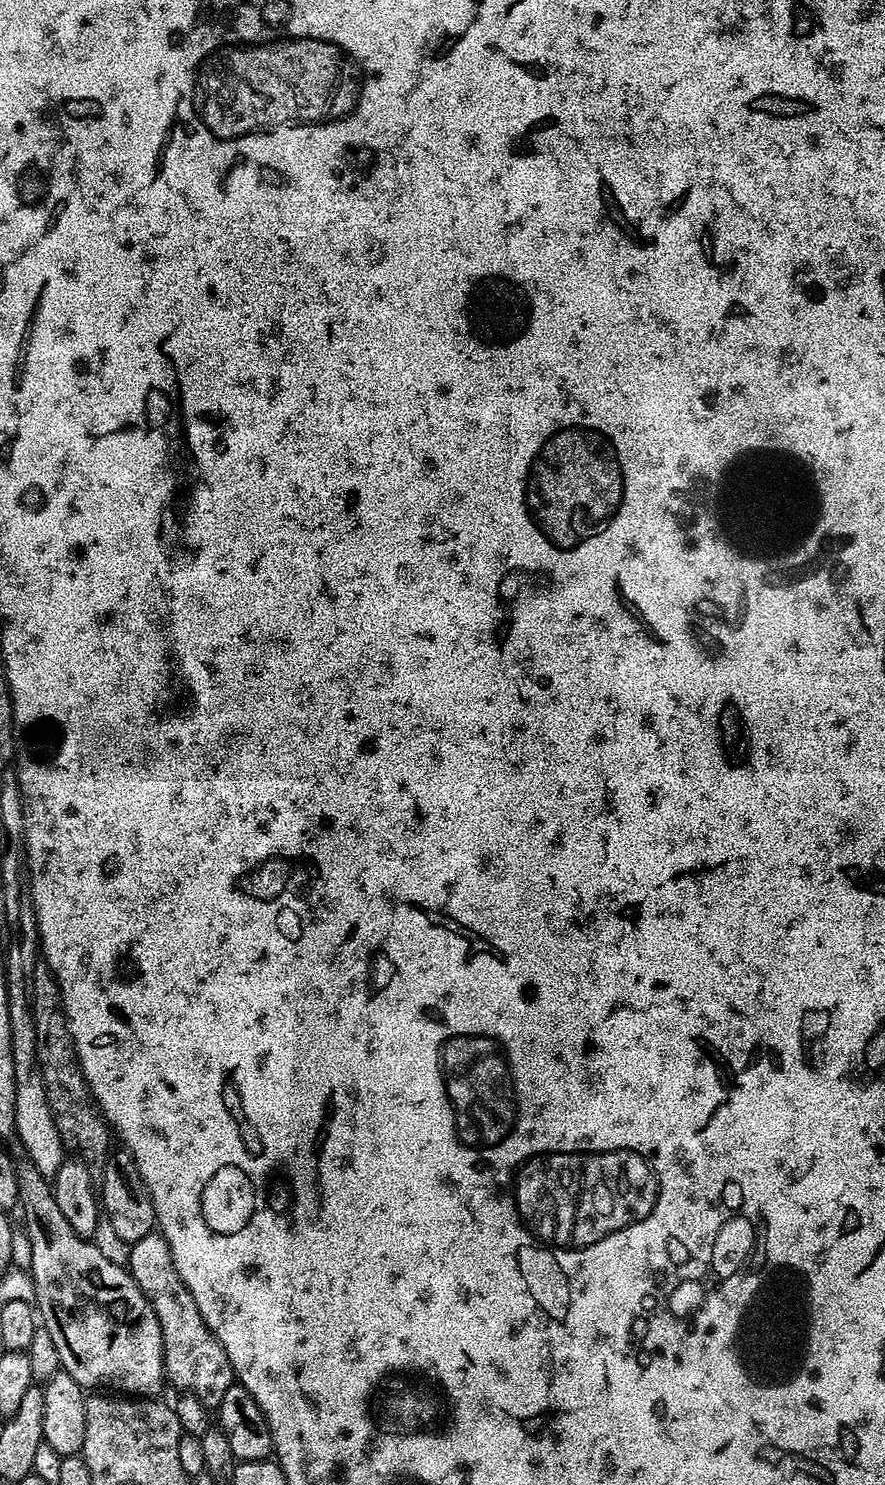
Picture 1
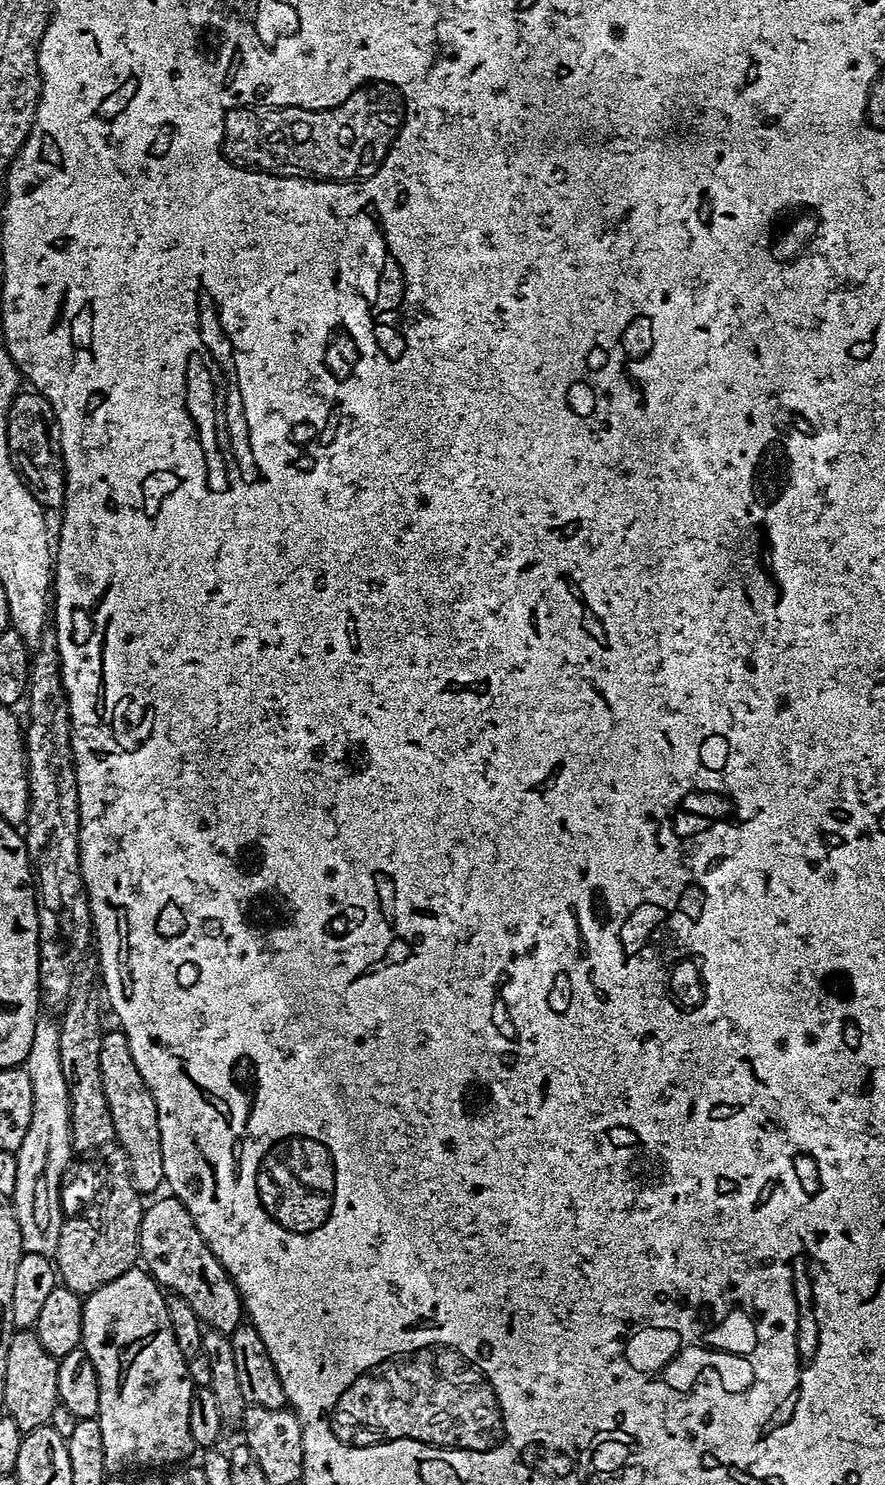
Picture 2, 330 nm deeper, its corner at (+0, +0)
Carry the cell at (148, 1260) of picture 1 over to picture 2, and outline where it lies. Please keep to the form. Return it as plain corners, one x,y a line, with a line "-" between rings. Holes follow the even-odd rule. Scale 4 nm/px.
171,1194
156,1199
160,1198
145,1207
140,1223
138,1256
143,1267
161,1289
186,1298
194,1314
198,1314
201,1325
230,1334
242,1322
242,1301
232,1275
225,1270
222,1262
218,1262
218,1258
214,1258
210,1246
206,1246
202,1234
198,1234
198,1226
194,1226
190,1210
182,1206
180,1199

